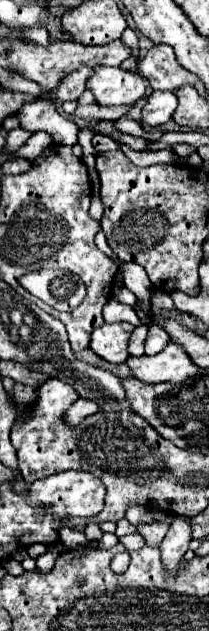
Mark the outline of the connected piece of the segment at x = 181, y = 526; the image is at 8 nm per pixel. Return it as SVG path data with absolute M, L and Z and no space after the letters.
M173 515L171 527L161 543L161 555L163 555L163 563L165 563L167 571L175 571L177 563L183 559L183 555L191 543L191 533L193 533L191 521L187 517Z

